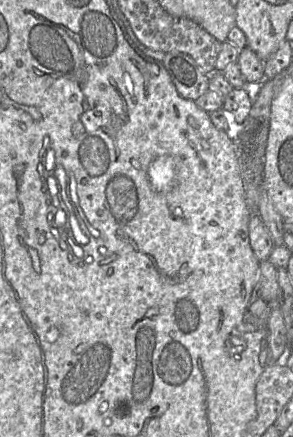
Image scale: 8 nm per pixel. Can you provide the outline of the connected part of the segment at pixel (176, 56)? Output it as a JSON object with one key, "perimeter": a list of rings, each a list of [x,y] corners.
{"perimeter":[[[169,52],[162,61],[178,94],[185,99],[196,100],[209,90],[209,79],[187,54]]]}

